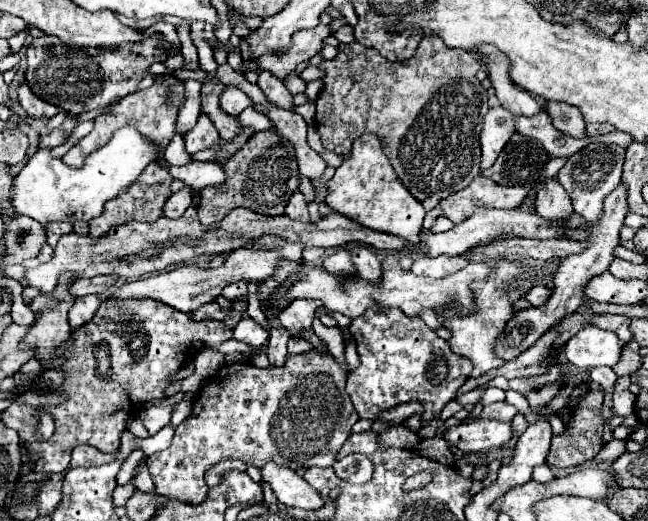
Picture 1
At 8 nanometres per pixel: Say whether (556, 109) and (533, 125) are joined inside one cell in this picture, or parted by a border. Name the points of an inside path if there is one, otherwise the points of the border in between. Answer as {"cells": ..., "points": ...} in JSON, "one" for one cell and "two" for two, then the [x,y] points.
{"cells":"two","points":[[544,109],[549,113],[553,126],[559,132],[568,134],[573,138],[587,138]]}

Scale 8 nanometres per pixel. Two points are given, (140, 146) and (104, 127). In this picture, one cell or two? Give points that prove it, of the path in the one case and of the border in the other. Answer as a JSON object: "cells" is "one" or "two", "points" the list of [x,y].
{"cells":"two","points":[[101,148],[112,140],[113,134],[119,128],[132,124],[142,135],[145,135],[145,138],[159,145],[159,154]]}

